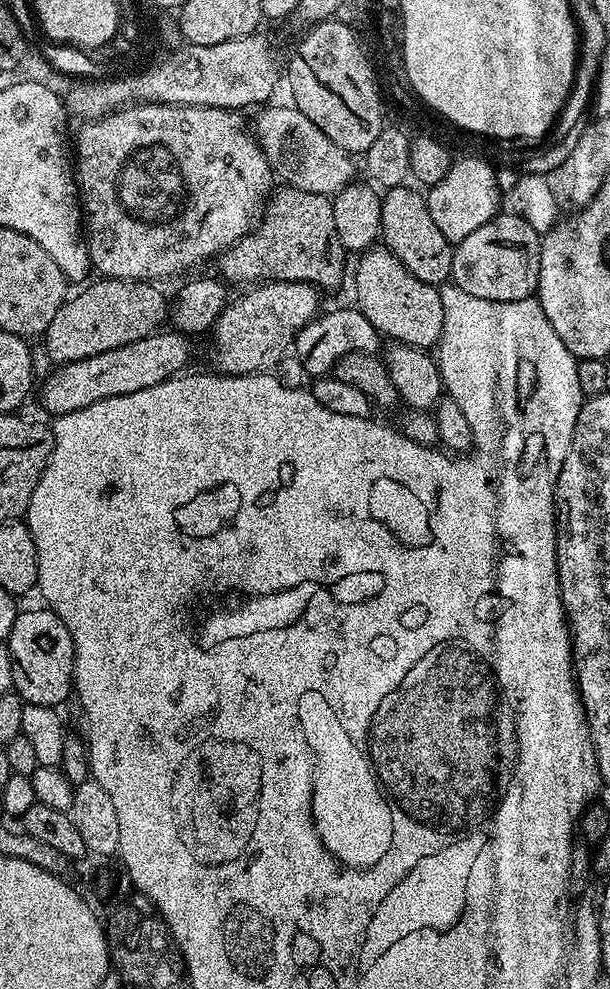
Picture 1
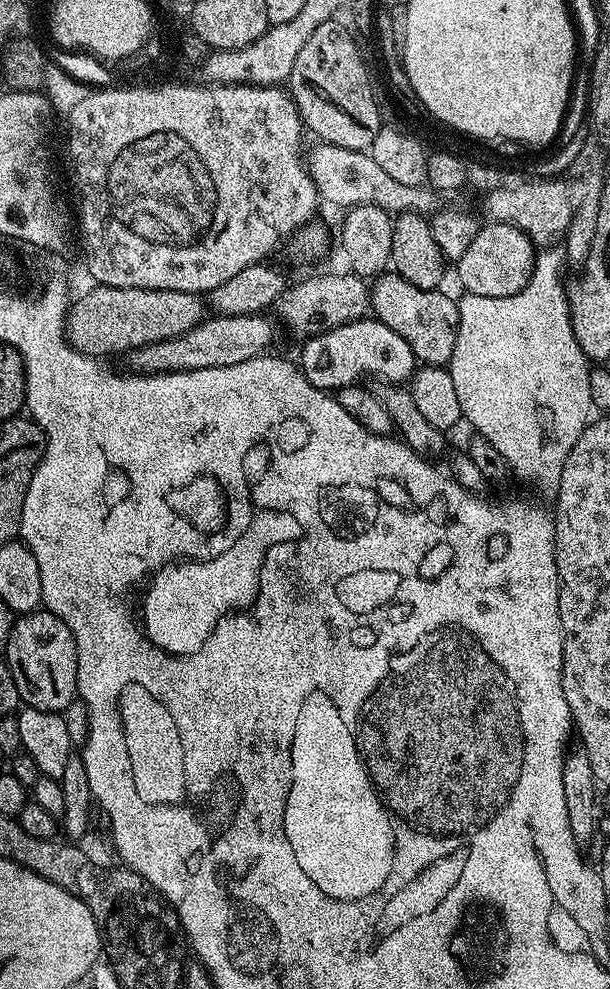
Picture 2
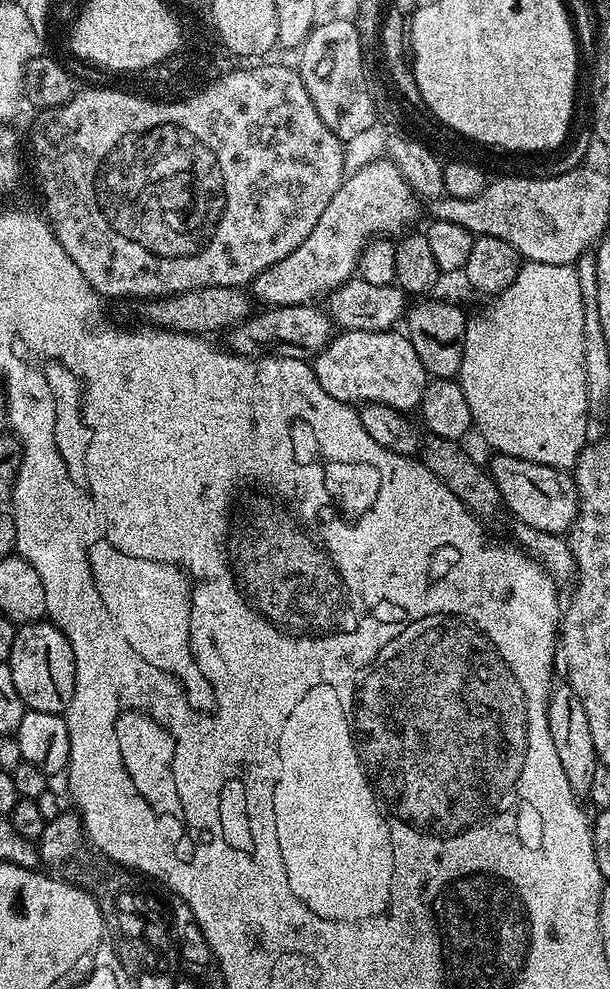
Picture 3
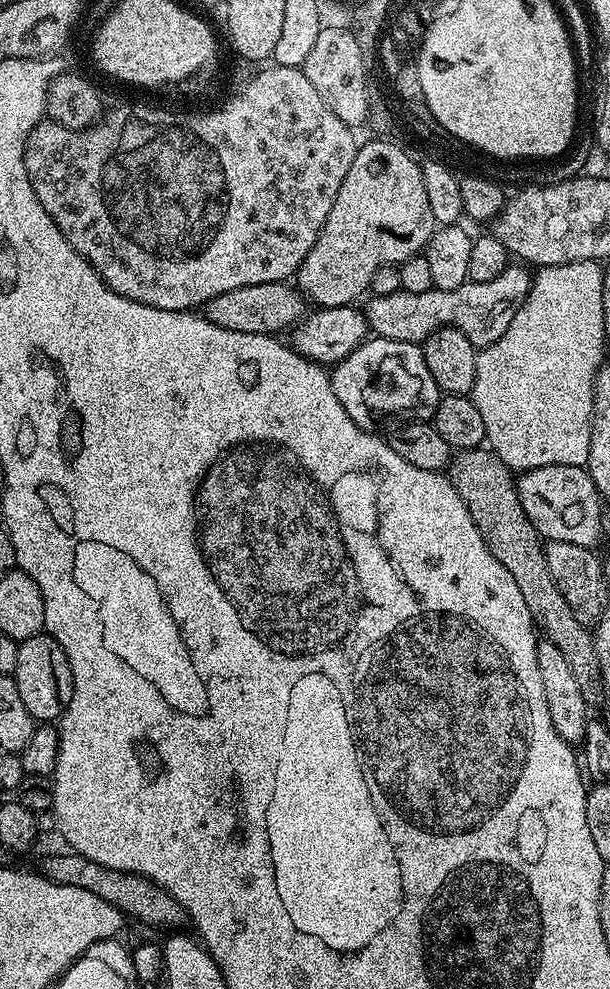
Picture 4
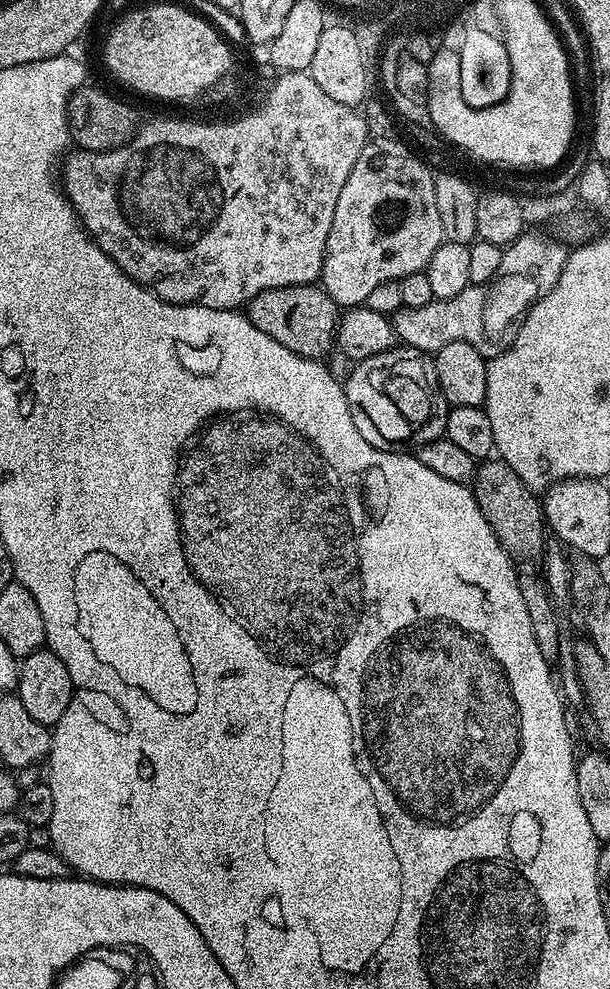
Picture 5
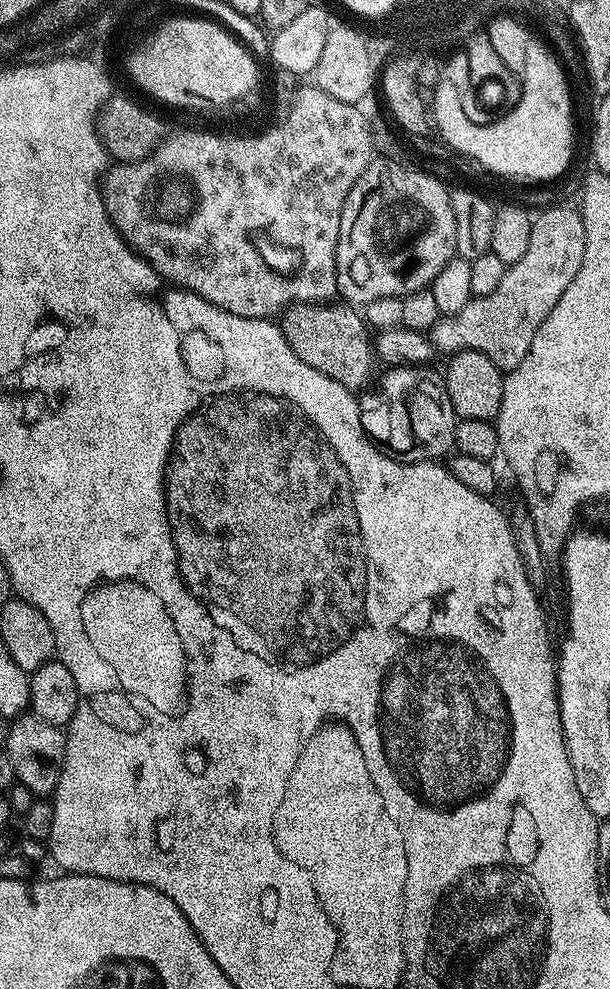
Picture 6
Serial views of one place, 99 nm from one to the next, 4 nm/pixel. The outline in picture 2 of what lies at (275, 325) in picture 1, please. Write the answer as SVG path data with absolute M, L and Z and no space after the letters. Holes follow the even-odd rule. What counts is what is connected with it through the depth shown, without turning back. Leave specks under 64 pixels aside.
M343 271L324 272L321 276L308 276L297 284L289 283L274 305L274 312L280 315L279 323L284 323L299 338L307 338L365 319L370 312L369 285L351 271Z

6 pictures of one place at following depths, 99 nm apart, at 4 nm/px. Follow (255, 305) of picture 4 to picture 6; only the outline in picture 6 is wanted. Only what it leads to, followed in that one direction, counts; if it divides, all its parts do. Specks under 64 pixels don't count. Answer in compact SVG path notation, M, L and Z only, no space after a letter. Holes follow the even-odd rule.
M344 302L297 304L284 309L279 326L286 342L290 342L290 350L294 350L306 366L314 366L314 370L347 388L364 390L369 387L373 379L372 367L378 364L374 336L355 307Z

